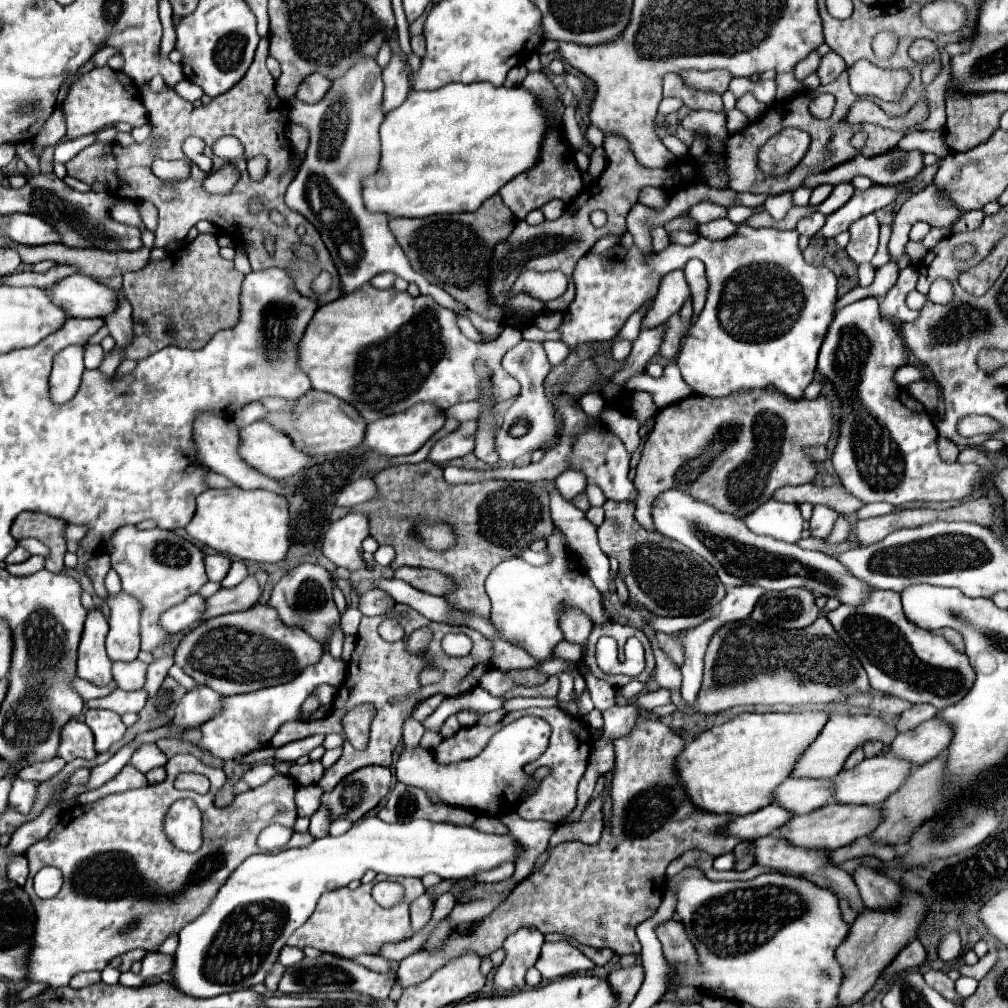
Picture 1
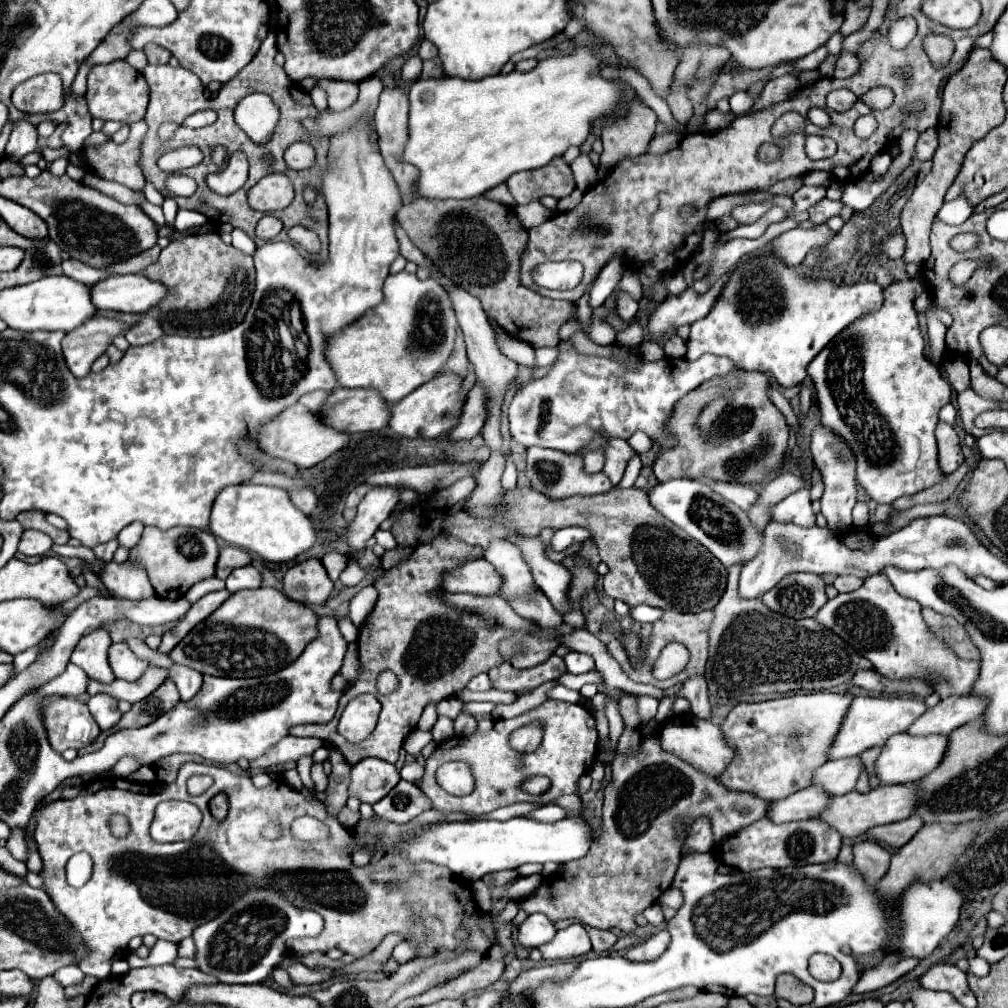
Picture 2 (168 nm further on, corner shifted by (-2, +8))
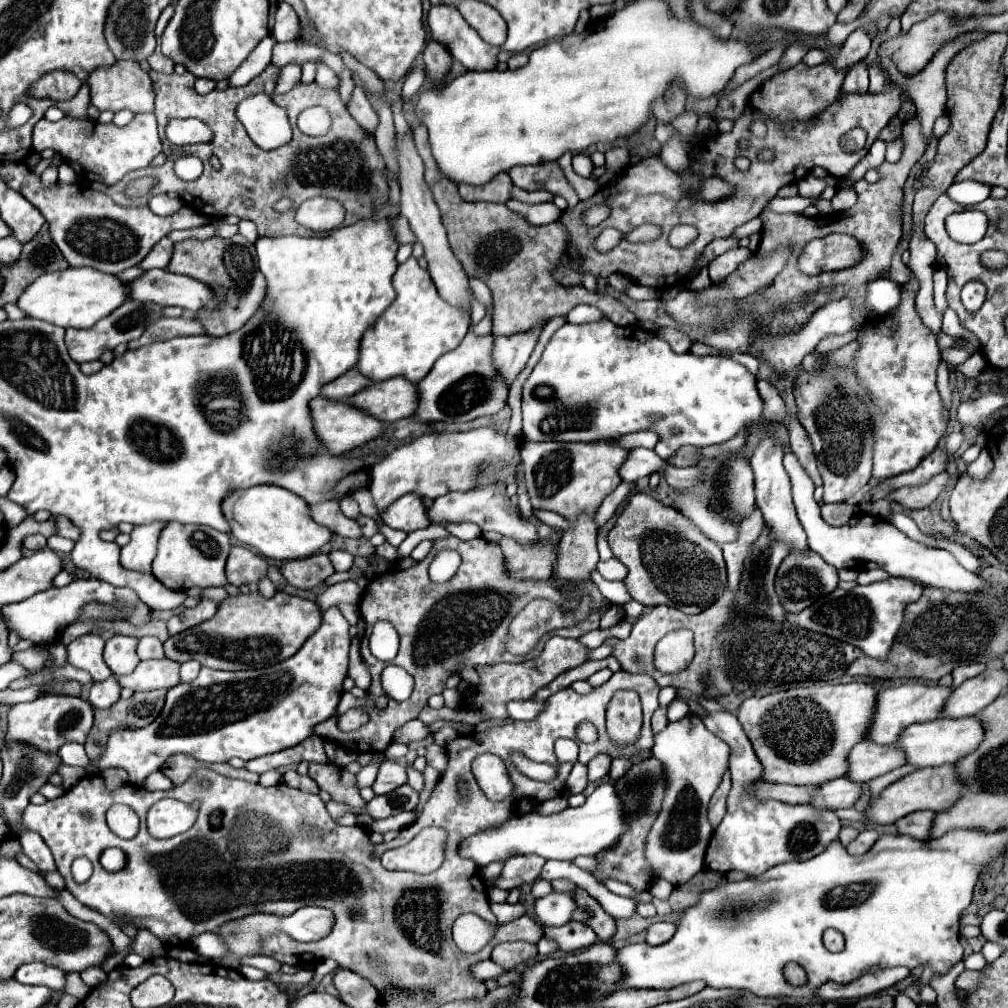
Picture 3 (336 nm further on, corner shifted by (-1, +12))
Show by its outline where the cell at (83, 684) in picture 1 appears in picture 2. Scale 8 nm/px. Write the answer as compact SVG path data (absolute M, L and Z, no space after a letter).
M69 664L65 668L65 672L53 680L49 680L45 686L41 686L39 694L41 696L47 696L47 694L59 694L59 696L81 696L87 692L87 674L75 666L75 664Z

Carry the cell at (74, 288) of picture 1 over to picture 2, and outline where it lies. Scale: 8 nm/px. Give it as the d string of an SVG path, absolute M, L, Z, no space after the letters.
M113 274L93 284L91 296L97 310L141 314L165 296L165 288L143 274Z

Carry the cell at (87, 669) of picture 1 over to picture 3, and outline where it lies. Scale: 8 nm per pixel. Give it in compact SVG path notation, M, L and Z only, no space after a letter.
M84 634L74 642L70 642L66 650L68 650L68 664L86 670L94 682L102 682L108 676L112 676L112 672L102 660L104 640L98 634Z

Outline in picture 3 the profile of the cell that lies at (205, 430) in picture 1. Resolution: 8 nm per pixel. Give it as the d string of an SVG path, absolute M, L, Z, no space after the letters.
M328 500L328 502L324 502L324 504L314 504L314 506L310 506L310 510L312 510L312 518L314 518L318 524L330 528L334 534L344 536L344 538L362 538L362 528L360 528L360 524L358 524L356 520L346 518L346 516L340 512L338 502Z

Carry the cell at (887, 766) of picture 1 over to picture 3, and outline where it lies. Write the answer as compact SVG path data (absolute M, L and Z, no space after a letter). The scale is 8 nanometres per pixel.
M964 716L964 718L938 718L922 724L908 726L898 740L898 746L906 752L908 764L914 764L918 768L928 766L942 766L942 764L956 764L960 758L972 754L982 738L984 738L984 726L978 716Z

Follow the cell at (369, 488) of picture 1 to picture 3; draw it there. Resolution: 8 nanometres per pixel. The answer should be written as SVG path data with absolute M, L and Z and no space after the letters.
M350 494L340 500L340 510L342 510L342 514L348 516L348 518L358 518L358 516L360 516L358 504L356 504L356 500L352 500Z

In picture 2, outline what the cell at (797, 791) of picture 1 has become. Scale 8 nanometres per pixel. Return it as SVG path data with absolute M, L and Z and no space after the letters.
M859 756L849 760L829 760L813 772L811 784L823 788L829 796L841 796L855 788L861 770Z

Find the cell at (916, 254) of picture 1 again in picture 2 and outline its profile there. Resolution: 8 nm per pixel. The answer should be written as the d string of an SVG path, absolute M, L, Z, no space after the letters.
M891 234L885 238L885 242L881 244L881 252L889 258L889 260L897 260L903 256L905 252L905 236L903 234Z

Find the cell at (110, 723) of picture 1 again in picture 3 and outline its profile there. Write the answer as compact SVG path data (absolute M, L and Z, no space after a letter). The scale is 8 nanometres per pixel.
M110 676L104 682L94 682L90 688L90 704L94 708L110 708L120 700L120 684L116 676Z

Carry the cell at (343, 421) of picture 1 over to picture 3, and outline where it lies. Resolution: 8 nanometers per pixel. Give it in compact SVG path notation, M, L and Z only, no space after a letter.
M394 376L384 382L374 382L366 390L350 398L352 404L364 408L384 422L408 418L418 408L418 388L404 376Z

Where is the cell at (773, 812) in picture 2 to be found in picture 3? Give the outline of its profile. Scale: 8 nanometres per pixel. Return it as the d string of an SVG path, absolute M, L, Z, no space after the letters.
M836 778L836 780L830 780L828 784L824 786L818 786L814 792L816 796L812 796L812 806L816 808L824 808L824 810L838 810L838 808L852 808L854 802L862 796L862 782L854 782L854 780L848 780L848 778Z

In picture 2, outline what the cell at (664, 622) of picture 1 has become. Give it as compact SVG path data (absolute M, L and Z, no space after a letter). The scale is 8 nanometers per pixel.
M641 604L641 606L635 606L631 608L631 616L637 620L637 622L657 622L657 618L661 618L663 610L661 608L653 608L653 606L647 606L647 604Z

